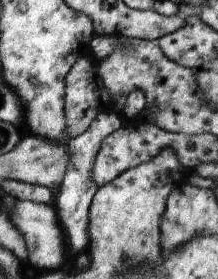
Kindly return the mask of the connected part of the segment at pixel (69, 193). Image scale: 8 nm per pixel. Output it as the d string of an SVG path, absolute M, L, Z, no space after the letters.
M114 110L102 111L97 119L93 119L89 130L67 141L69 163L67 163L66 177L56 191L54 203L55 207L59 209L59 221L63 223L63 233L67 235L67 245L71 249L73 258L82 252L88 251L89 248L90 203L98 191L97 185L93 183L95 158L98 155L98 151L102 149L102 143L106 136L113 133L113 131L117 131L124 122L124 119Z

